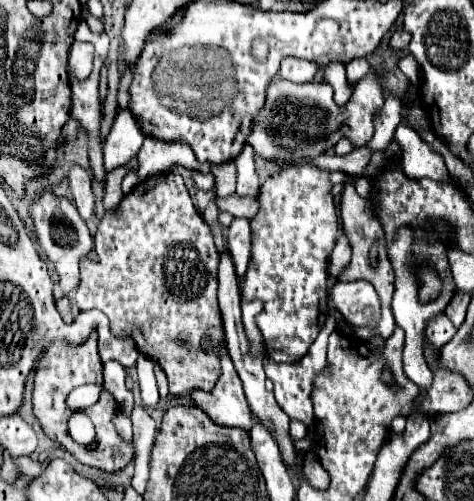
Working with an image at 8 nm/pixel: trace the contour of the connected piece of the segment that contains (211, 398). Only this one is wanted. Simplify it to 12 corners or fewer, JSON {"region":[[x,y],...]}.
{"region":[[227,354],[211,392],[193,390],[195,404],[215,424],[249,431],[252,416],[241,380]]}

